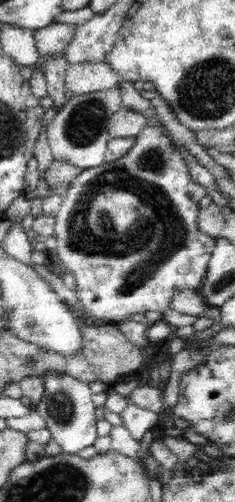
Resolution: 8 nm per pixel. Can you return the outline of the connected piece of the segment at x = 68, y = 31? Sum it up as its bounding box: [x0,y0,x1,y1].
[34,23,76,56]

